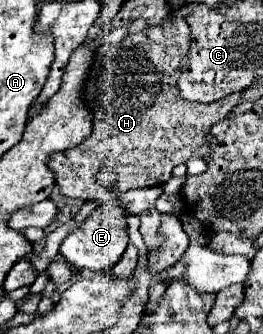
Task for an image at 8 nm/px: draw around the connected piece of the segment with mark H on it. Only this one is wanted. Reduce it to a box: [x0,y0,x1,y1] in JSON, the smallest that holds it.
[48,19,242,201]

